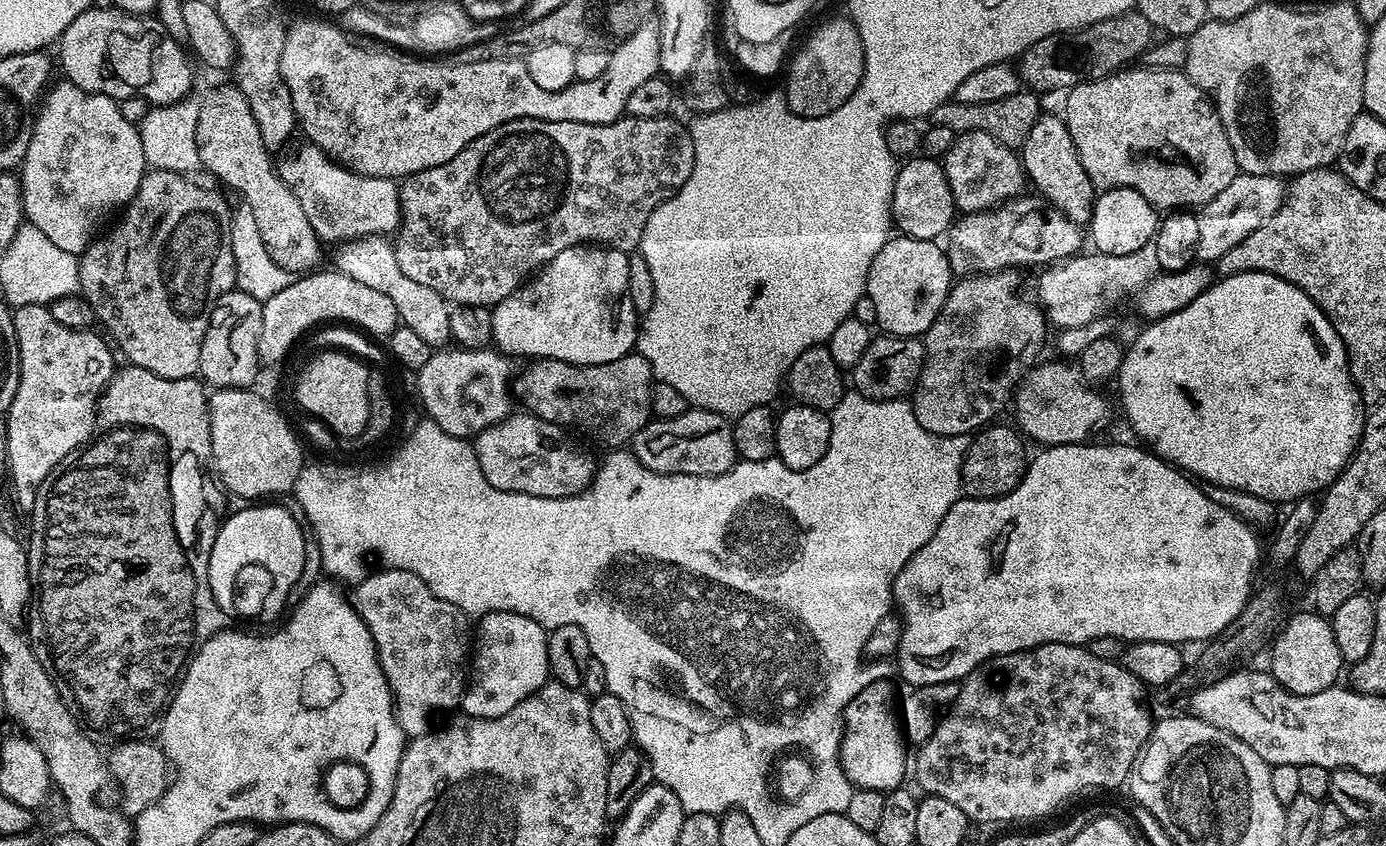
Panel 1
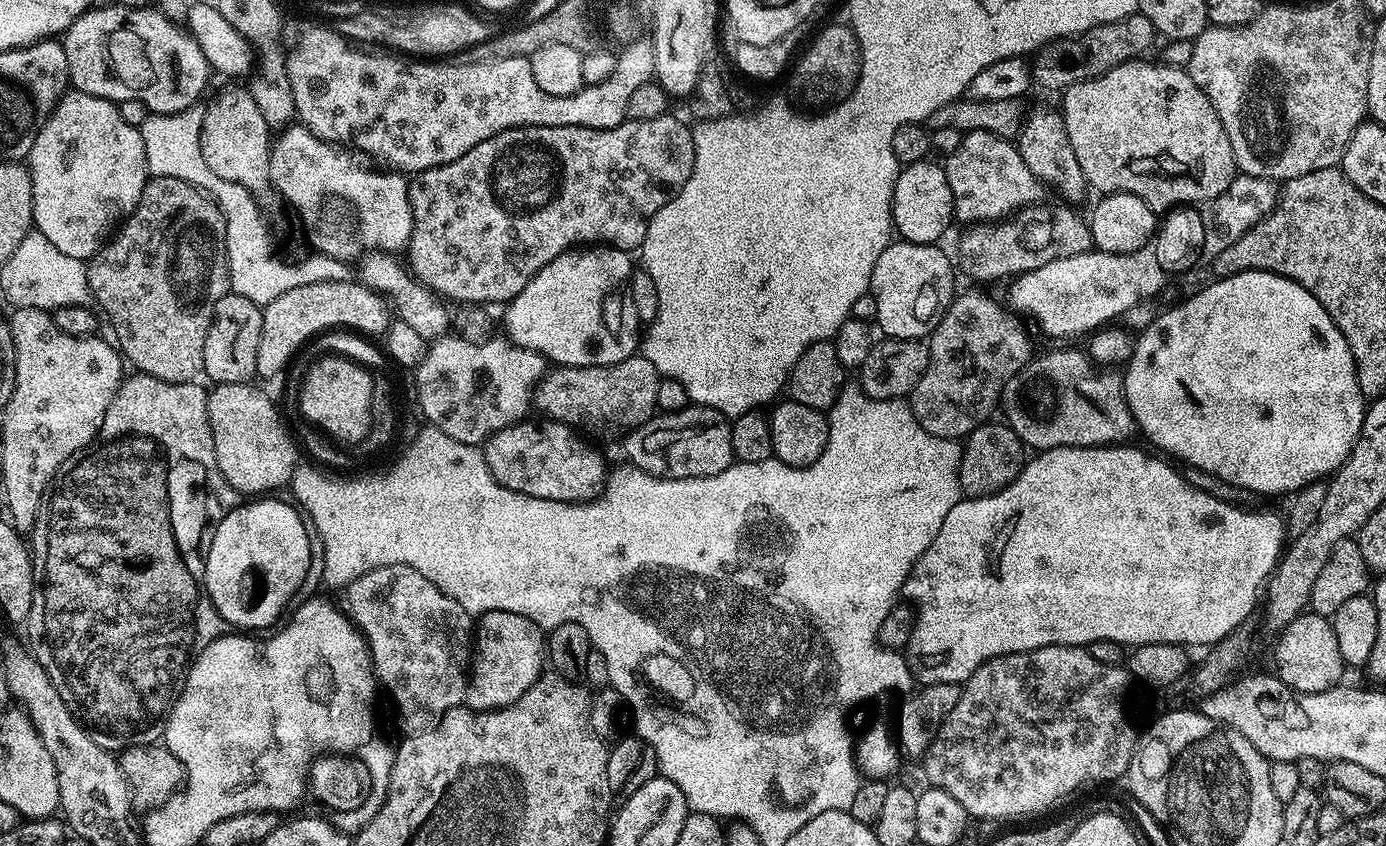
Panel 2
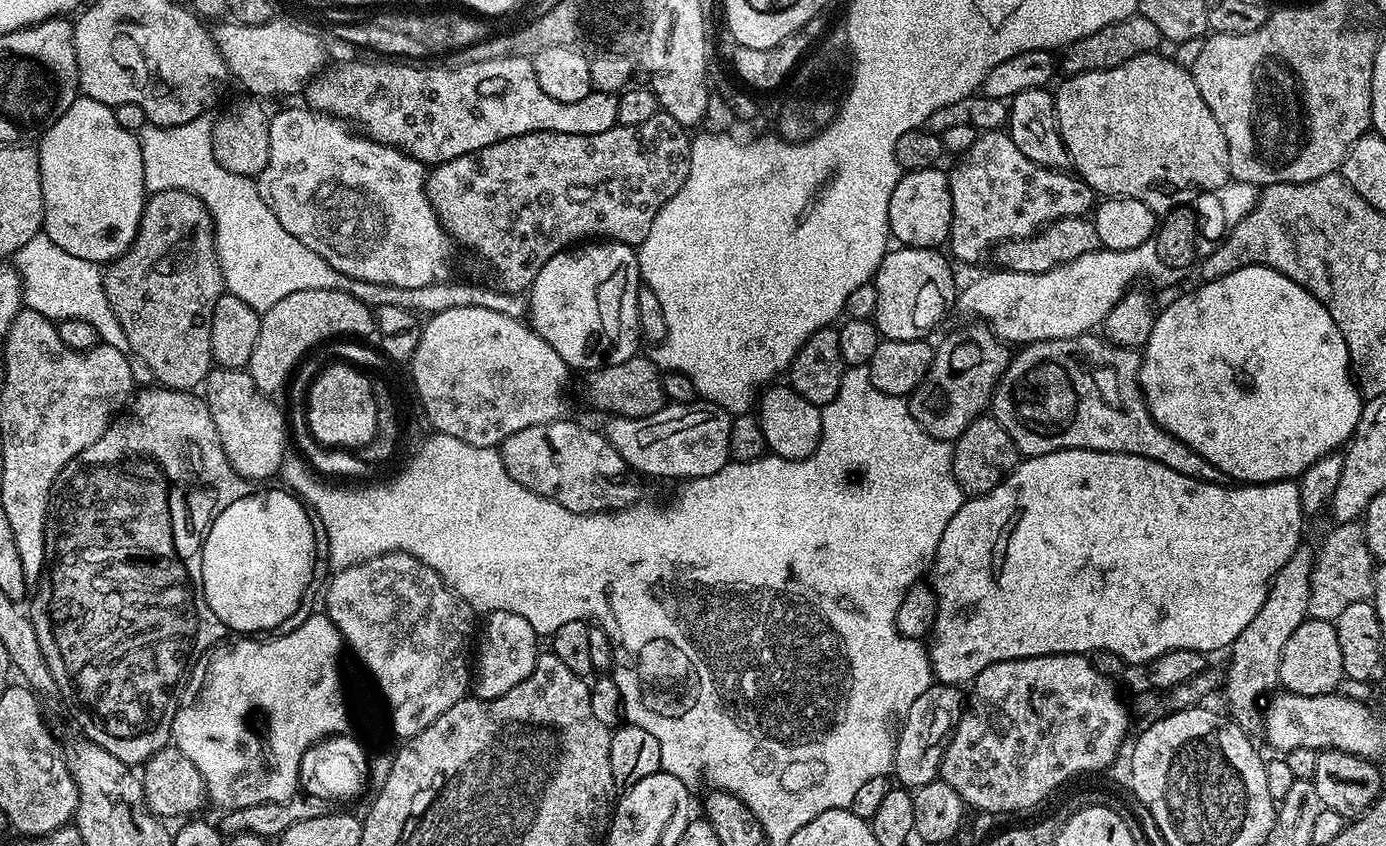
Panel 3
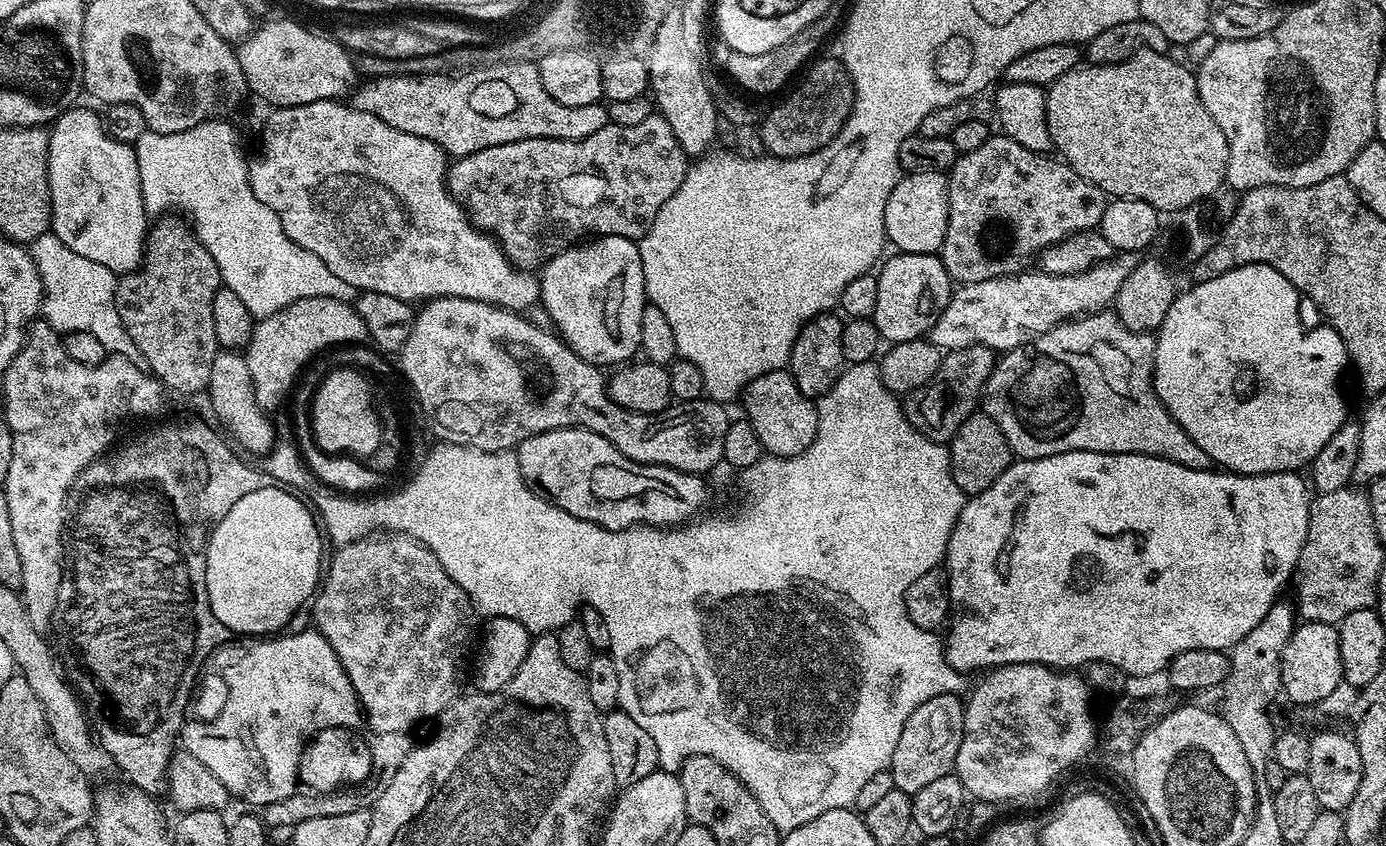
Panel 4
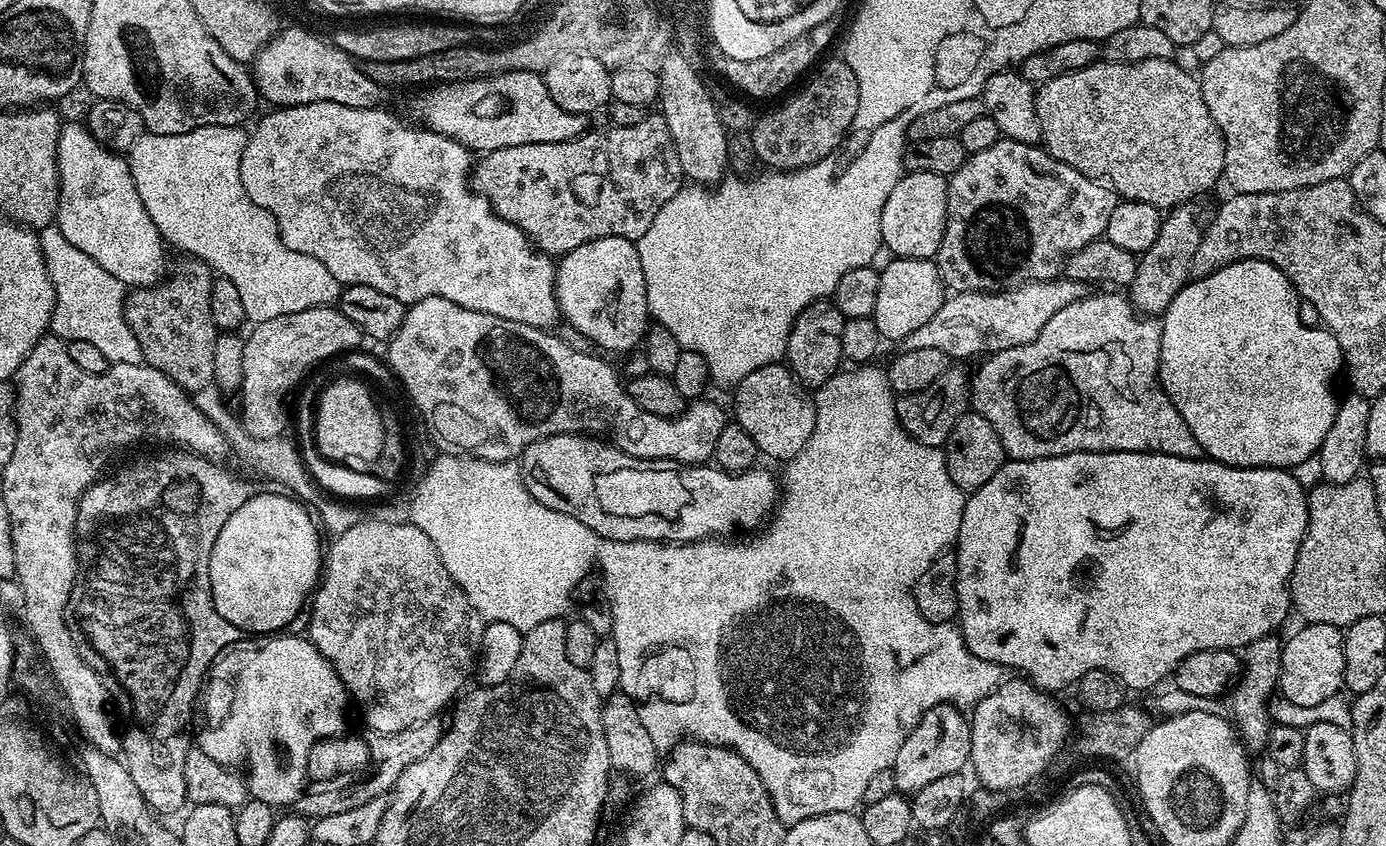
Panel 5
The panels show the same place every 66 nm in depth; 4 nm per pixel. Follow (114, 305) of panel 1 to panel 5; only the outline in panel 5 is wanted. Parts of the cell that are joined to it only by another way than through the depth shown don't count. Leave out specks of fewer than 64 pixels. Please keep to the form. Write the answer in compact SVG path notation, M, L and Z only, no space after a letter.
M195 258L185 259L185 264L176 273L169 275L150 288L133 288L124 297L124 317L134 330L134 338L138 338L138 346L142 346L144 363L152 368L162 370L166 378L191 394L202 390L202 386L212 383L214 374L214 346L218 329L214 318L210 318L210 286L214 273L207 264Z

